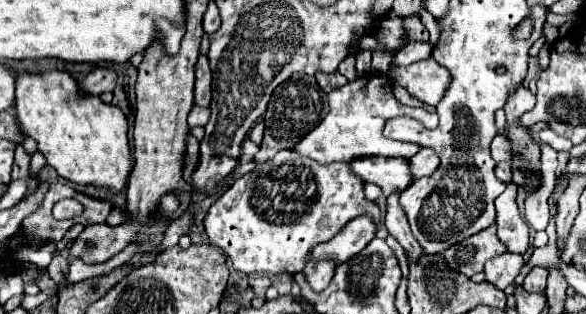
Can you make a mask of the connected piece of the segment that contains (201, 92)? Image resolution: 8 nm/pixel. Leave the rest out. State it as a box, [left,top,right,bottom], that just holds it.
[195,56,211,108]

